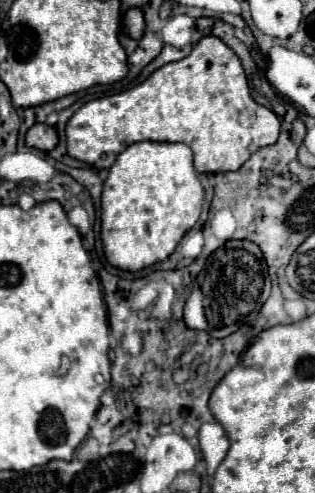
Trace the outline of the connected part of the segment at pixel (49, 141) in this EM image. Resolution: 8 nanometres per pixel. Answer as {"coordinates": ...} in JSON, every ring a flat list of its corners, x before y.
{"coordinates":[[35,124,25,134,25,144,29,148,37,148,37,150,43,150,43,152,51,152,57,146,57,142,59,140,57,140,55,130,47,124]]}

